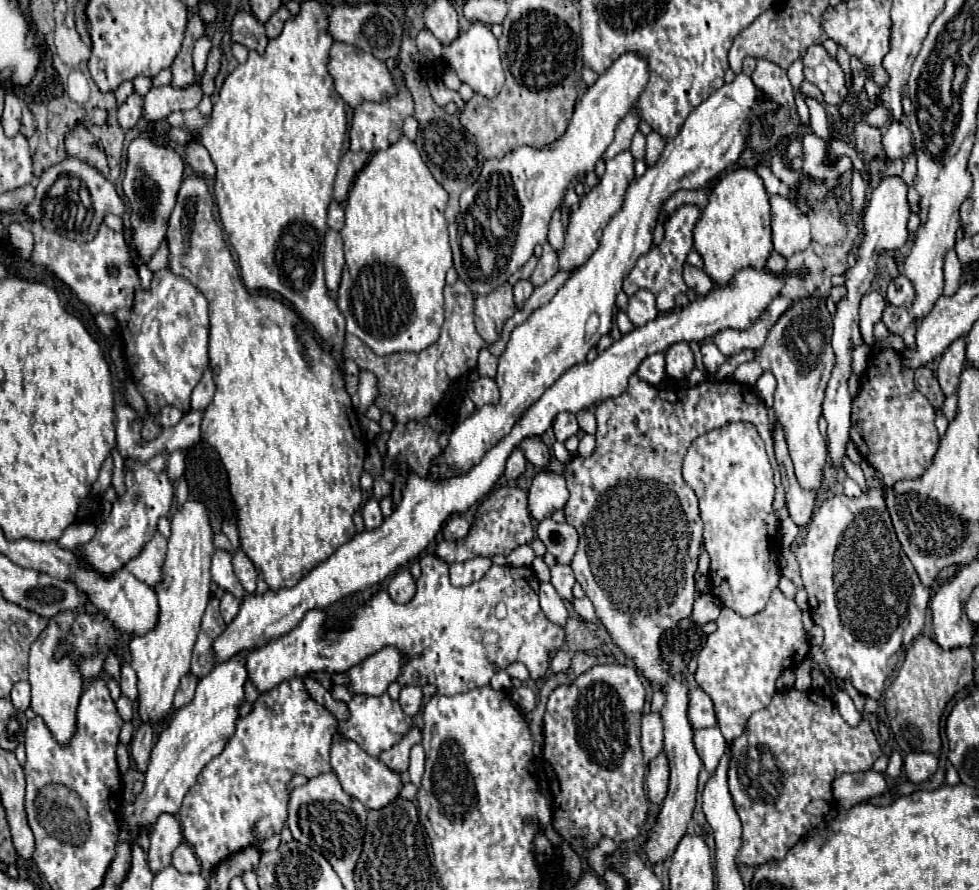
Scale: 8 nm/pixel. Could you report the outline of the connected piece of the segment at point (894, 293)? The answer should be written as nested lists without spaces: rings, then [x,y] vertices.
[[[905,275],[895,277],[887,289],[887,301],[895,307],[911,307],[911,299],[915,299],[915,289]]]

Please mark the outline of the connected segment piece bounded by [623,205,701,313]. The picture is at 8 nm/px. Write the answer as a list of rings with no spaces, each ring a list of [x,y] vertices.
[[[681,205],[673,215],[665,221],[665,241],[659,245],[659,251],[649,251],[647,255],[641,255],[637,265],[631,269],[629,279],[623,281],[623,291],[627,295],[633,295],[641,287],[649,289],[657,299],[659,313],[669,313],[675,307],[675,297],[679,293],[687,291],[687,285],[683,283],[683,265],[687,253],[693,249],[693,227],[701,215],[701,209],[697,205]]]

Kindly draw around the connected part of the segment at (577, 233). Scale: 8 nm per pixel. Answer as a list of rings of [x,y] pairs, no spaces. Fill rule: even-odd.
[[[621,151],[613,159],[607,159],[605,161],[607,171],[599,179],[599,185],[593,187],[581,199],[581,205],[569,217],[569,225],[567,225],[567,231],[565,231],[565,247],[559,253],[559,267],[561,269],[571,271],[571,269],[583,265],[591,257],[591,253],[597,249],[603,229],[613,219],[613,215],[617,215],[621,211],[623,199],[625,199],[625,191],[627,191],[631,179],[635,179],[635,175],[633,175],[633,163],[635,163],[635,159],[633,159],[631,151]]]

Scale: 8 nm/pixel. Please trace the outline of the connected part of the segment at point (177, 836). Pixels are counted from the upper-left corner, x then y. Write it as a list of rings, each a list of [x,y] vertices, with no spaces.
[[[163,813],[153,825],[151,833],[151,847],[149,847],[149,867],[153,873],[159,873],[161,869],[171,865],[171,853],[175,847],[183,841],[181,823],[175,815]]]

